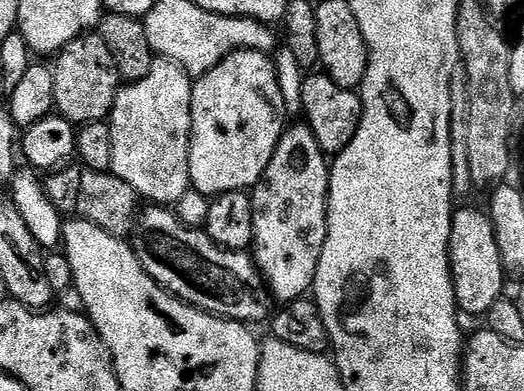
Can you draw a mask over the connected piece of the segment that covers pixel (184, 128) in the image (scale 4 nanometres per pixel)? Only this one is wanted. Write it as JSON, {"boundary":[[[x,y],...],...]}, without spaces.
{"boundary":[[[158,58],[153,64],[151,73],[147,73],[147,77],[143,77],[134,83],[125,83],[118,90],[115,101],[113,102],[113,112],[108,117],[108,125],[111,129],[111,161],[113,166],[111,171],[114,175],[118,175],[123,181],[127,181],[132,189],[135,189],[142,200],[148,201],[153,205],[176,205],[179,197],[183,197],[183,193],[187,193],[191,189],[189,181],[189,139],[193,135],[193,114],[191,113],[191,105],[193,104],[193,84],[194,80],[186,73],[186,71],[173,63],[170,59]]]}

